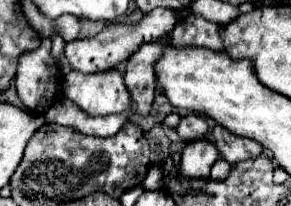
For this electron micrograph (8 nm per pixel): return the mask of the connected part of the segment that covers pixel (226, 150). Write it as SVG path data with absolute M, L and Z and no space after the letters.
M215 125L215 129L213 129L213 139L215 139L215 145L217 145L221 157L225 161L229 161L231 165L245 161L245 159L255 159L263 151L263 147L259 147L259 143L255 143L253 139L233 135L231 131L227 131L219 125Z

